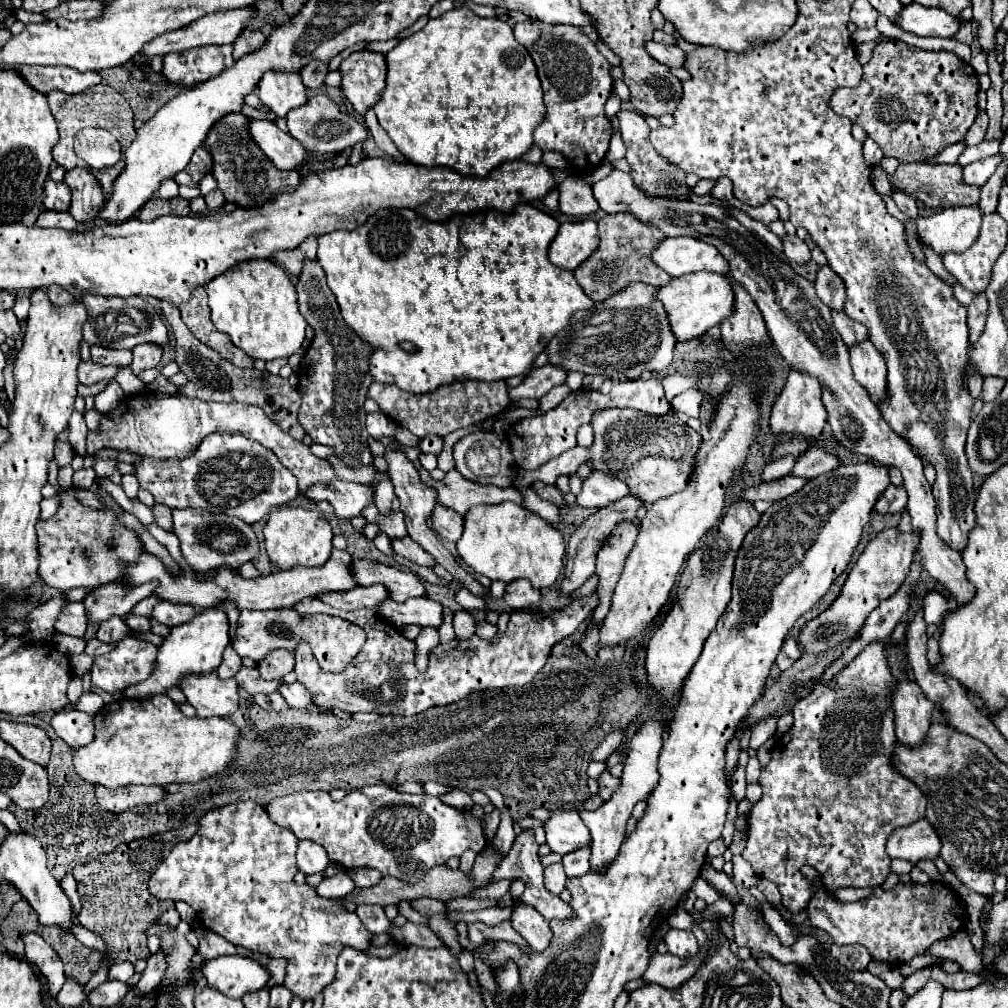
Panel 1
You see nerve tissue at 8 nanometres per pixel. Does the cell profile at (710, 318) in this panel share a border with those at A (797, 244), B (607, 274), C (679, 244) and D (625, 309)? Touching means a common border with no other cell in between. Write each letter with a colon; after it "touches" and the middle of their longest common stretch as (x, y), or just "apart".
A: apart
B: touches (664, 284)
C: touches (699, 271)
D: touches (666, 315)

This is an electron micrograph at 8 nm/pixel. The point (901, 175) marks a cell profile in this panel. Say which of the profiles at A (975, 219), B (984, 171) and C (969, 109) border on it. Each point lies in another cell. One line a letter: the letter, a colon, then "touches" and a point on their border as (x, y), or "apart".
A: touches (958, 206)
B: touches (966, 182)
C: touches (913, 162)

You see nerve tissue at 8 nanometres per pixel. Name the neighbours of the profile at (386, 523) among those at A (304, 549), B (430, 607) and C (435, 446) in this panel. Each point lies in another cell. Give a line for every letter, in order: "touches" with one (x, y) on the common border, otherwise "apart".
A: apart
B: apart
C: apart

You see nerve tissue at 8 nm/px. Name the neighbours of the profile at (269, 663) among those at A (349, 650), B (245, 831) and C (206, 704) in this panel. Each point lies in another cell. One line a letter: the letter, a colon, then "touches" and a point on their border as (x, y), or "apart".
A: touches (274, 650)
B: apart
C: apart

